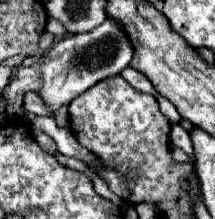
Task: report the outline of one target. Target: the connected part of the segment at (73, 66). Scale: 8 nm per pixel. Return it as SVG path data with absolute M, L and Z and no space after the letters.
M106 19L102 25L98 25L88 33L78 33L60 39L58 43L52 45L48 53L38 57L34 65L20 69L22 69L24 89L38 93L44 105L52 111L54 107L60 109L62 105L68 105L74 97L82 95L94 83L118 75L124 67L130 65L130 59L132 59L130 39L116 21Z

